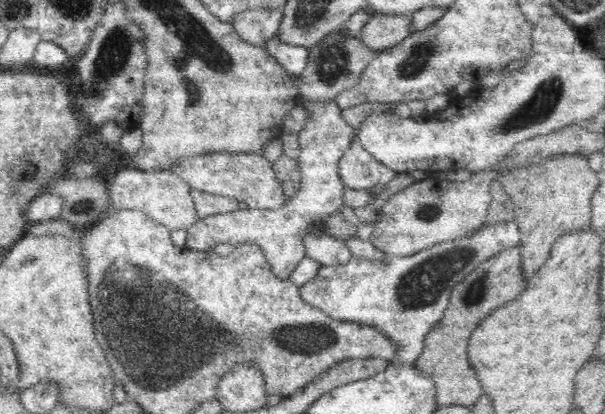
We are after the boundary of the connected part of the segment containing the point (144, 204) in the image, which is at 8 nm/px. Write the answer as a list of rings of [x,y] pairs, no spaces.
[[[122,170],[118,176],[114,176],[110,184],[110,208],[118,211],[124,208],[128,210],[144,211],[159,225],[164,225],[172,231],[188,231],[198,220],[194,199],[190,195],[191,188],[188,183],[169,170],[141,171]]]

